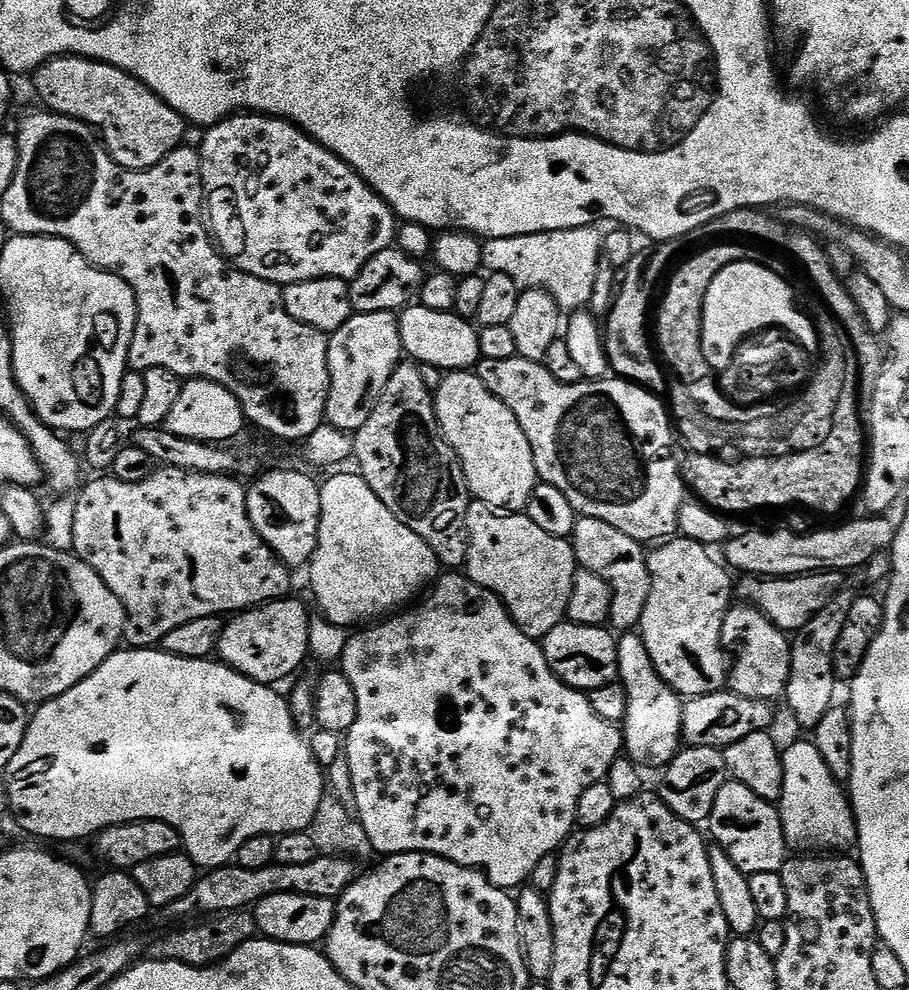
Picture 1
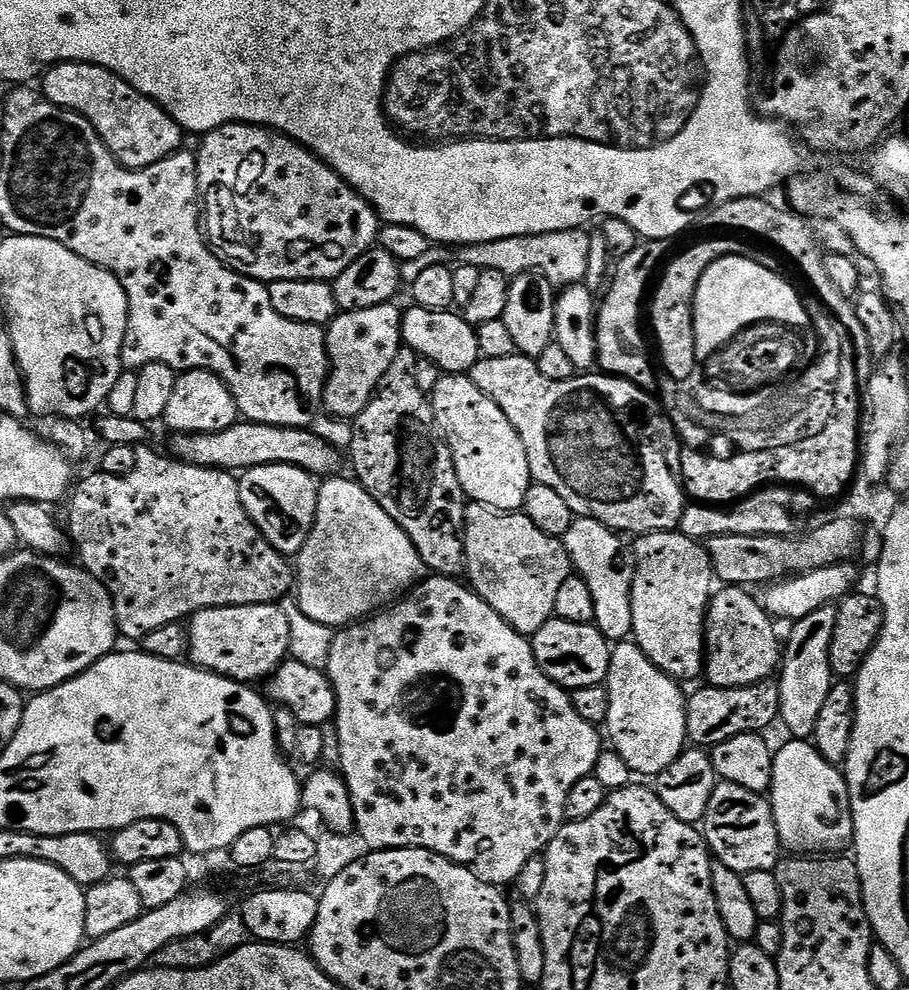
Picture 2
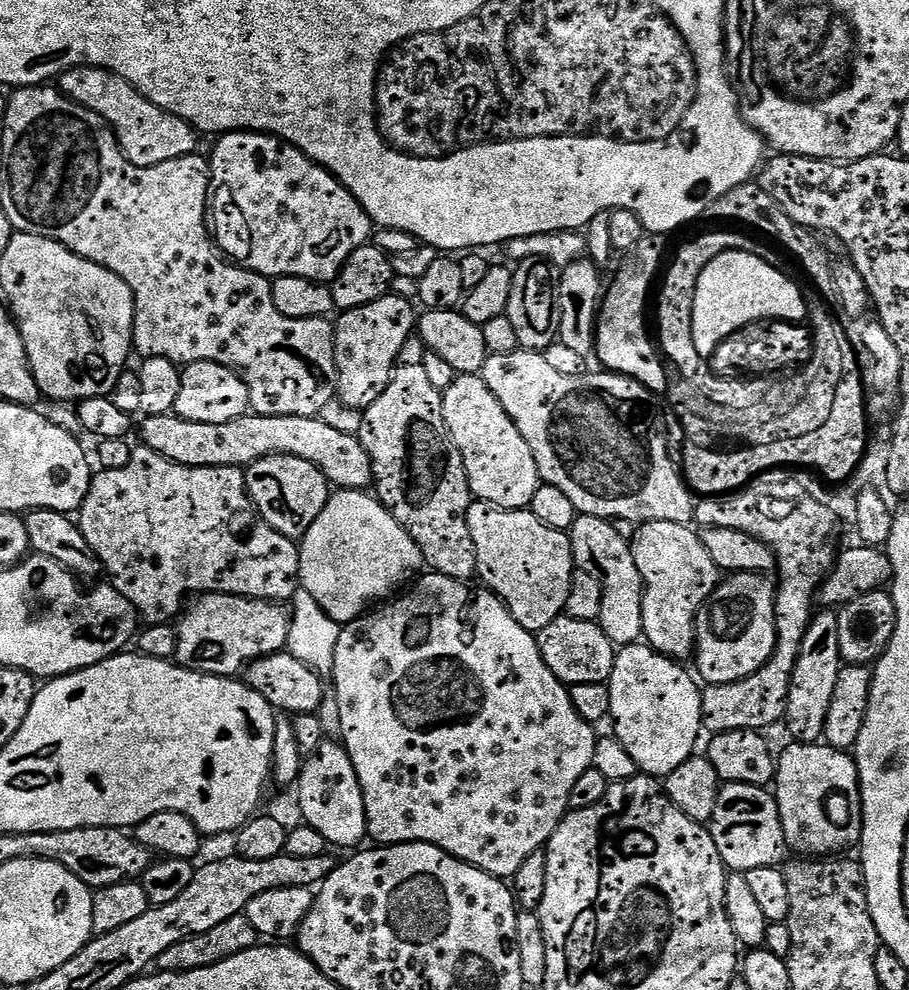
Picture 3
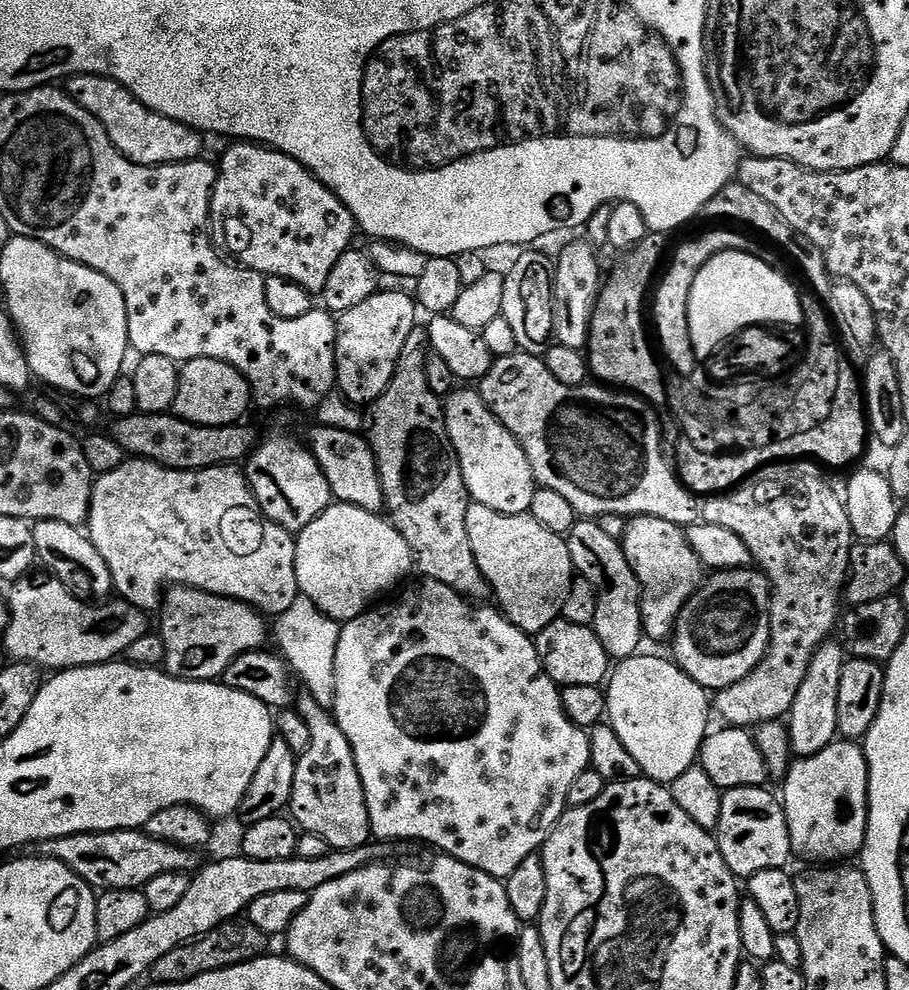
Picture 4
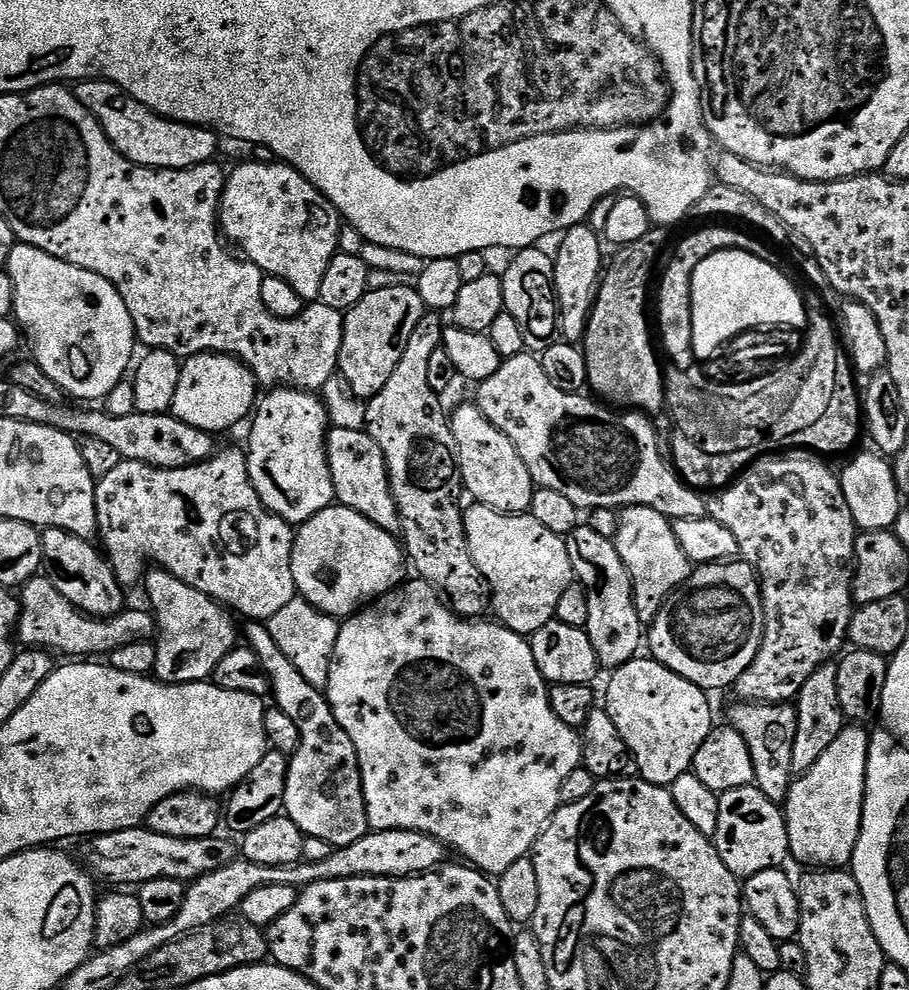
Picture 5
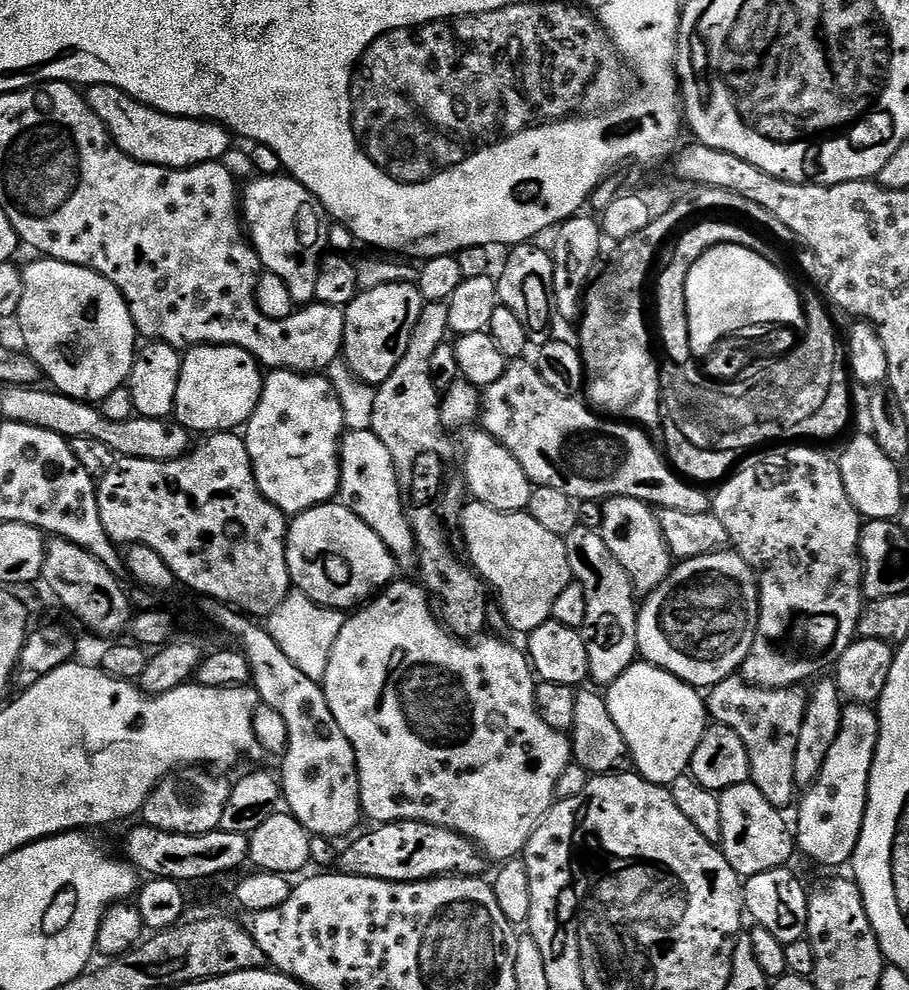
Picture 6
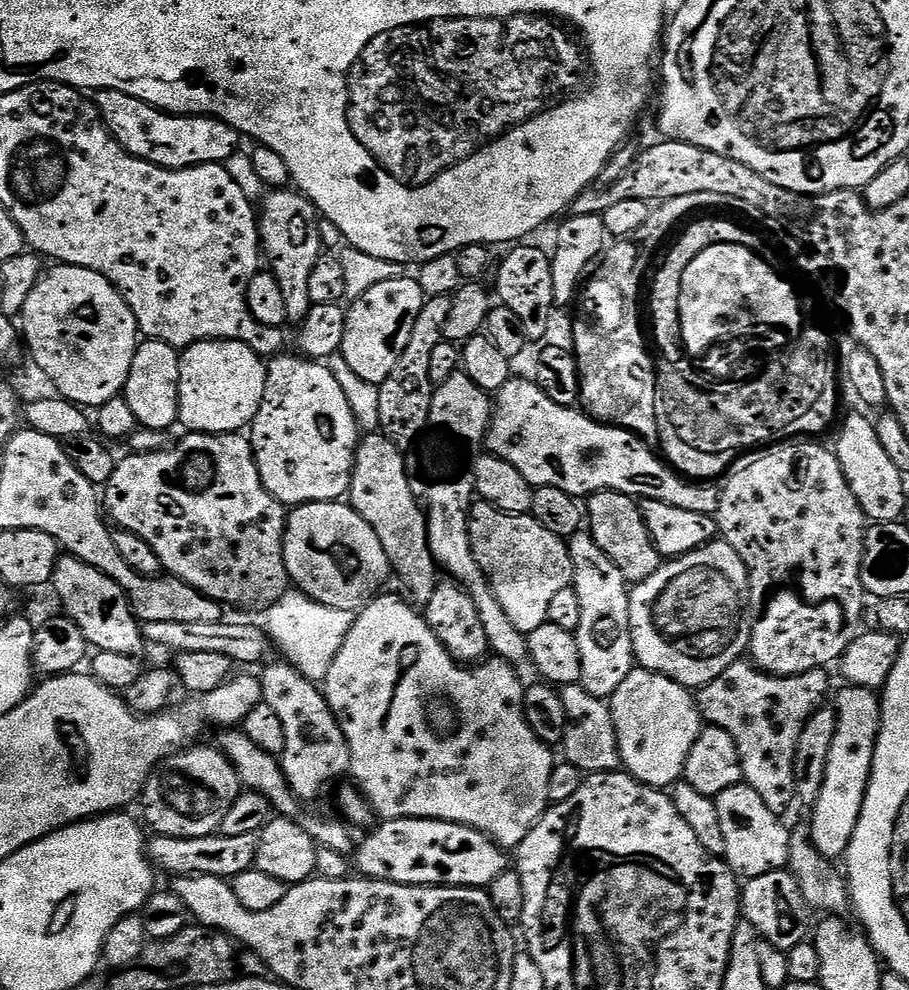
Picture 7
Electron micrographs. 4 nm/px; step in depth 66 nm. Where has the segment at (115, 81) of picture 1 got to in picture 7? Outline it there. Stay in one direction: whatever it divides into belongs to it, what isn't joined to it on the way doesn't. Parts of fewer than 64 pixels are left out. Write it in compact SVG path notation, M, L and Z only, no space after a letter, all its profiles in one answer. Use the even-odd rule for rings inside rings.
M105 88L95 93L94 103L110 135L115 136L117 142L131 156L137 156L139 160L145 160L163 168L193 168L199 164L224 164L241 147L240 132L216 116L174 116L171 112L164 112L138 98L130 98L130 94L122 94L118 90Z

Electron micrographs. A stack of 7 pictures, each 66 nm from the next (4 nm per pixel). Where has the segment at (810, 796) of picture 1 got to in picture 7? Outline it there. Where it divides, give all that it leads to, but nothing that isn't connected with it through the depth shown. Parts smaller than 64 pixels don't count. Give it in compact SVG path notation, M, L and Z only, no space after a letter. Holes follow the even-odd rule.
M844 686L836 696L834 707L838 730L834 734L834 746L830 746L826 782L822 786L822 794L818 794L818 802L810 808L812 841L816 849L829 858L843 857L854 838L864 795L868 793L868 779L872 777L872 759L880 736L882 700L873 689Z

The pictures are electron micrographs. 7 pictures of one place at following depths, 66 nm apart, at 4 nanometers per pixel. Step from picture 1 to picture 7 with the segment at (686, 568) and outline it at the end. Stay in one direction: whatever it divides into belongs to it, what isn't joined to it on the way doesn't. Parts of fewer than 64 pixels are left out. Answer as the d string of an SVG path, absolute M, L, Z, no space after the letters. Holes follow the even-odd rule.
M621 492L592 493L586 500L586 524L594 542L598 542L598 546L602 546L602 550L606 550L608 557L620 567L629 585L641 584L660 568L662 557L642 518L640 505L633 497Z

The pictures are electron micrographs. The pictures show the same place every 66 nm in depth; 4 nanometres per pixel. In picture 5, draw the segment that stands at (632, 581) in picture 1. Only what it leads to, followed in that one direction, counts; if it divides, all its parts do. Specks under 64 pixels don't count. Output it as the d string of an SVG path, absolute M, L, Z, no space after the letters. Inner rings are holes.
M577 526L575 530L568 533L568 549L570 550L570 562L575 579L583 584L588 592L588 623L586 631L590 642L594 646L594 654L598 658L601 669L615 670L621 668L626 662L637 659L639 648L642 648L642 621L638 610L634 606L632 597L632 579L618 554L615 543L608 540L596 528L584 528Z

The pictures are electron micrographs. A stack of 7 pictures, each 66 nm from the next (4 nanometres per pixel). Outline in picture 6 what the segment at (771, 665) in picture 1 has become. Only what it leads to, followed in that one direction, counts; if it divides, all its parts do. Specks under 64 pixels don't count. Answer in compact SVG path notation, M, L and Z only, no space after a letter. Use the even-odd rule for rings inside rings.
M721 550L719 552L711 552L705 556L699 556L698 558L679 561L679 563L673 567L668 577L665 578L649 596L643 597L642 603L639 605L636 613L636 650L647 663L658 666L670 674L674 674L674 678L686 682L691 688L697 690L711 690L714 685L721 684L723 680L729 680L731 676L737 675L740 668L744 665L744 660L747 656L751 656L752 647L756 641L756 627L759 621L760 585L758 583L757 573L741 558L739 551Z

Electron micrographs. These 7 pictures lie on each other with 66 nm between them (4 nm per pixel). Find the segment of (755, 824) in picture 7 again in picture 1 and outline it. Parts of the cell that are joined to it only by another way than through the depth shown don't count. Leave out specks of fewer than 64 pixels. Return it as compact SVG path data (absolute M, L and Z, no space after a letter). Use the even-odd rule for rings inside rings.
M729 779L718 790L706 828L712 831L712 836L716 839L713 841L723 848L730 862L734 862L738 870L749 876L779 872L790 856L790 845L784 837L777 805L771 800L758 798L754 790L742 786L737 780Z

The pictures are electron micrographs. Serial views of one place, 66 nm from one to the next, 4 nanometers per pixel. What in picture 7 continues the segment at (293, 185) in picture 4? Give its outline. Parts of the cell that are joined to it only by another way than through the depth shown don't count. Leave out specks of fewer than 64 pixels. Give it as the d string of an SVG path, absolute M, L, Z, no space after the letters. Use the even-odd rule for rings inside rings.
M269 191L263 197L264 212L262 208L258 223L262 248L264 244L264 252L268 255L267 267L272 275L278 278L278 286L282 286L282 298L286 302L288 319L292 322L303 322L313 305L310 302L310 274L314 270L314 262L318 262L318 258L322 255L320 248L322 217L303 192L291 191Z

